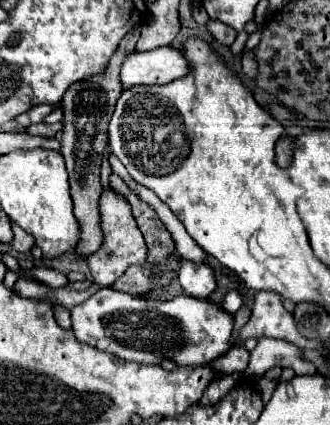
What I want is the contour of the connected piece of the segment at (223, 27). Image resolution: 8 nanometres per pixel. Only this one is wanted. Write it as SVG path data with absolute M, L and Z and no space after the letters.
M211 20L209 24L207 24L207 30L213 34L213 38L219 42L219 44L223 44L223 46L231 46L233 42L235 42L235 36L237 36L237 32L231 28L231 26L227 26L227 24L221 24L221 22L217 22L217 20Z

